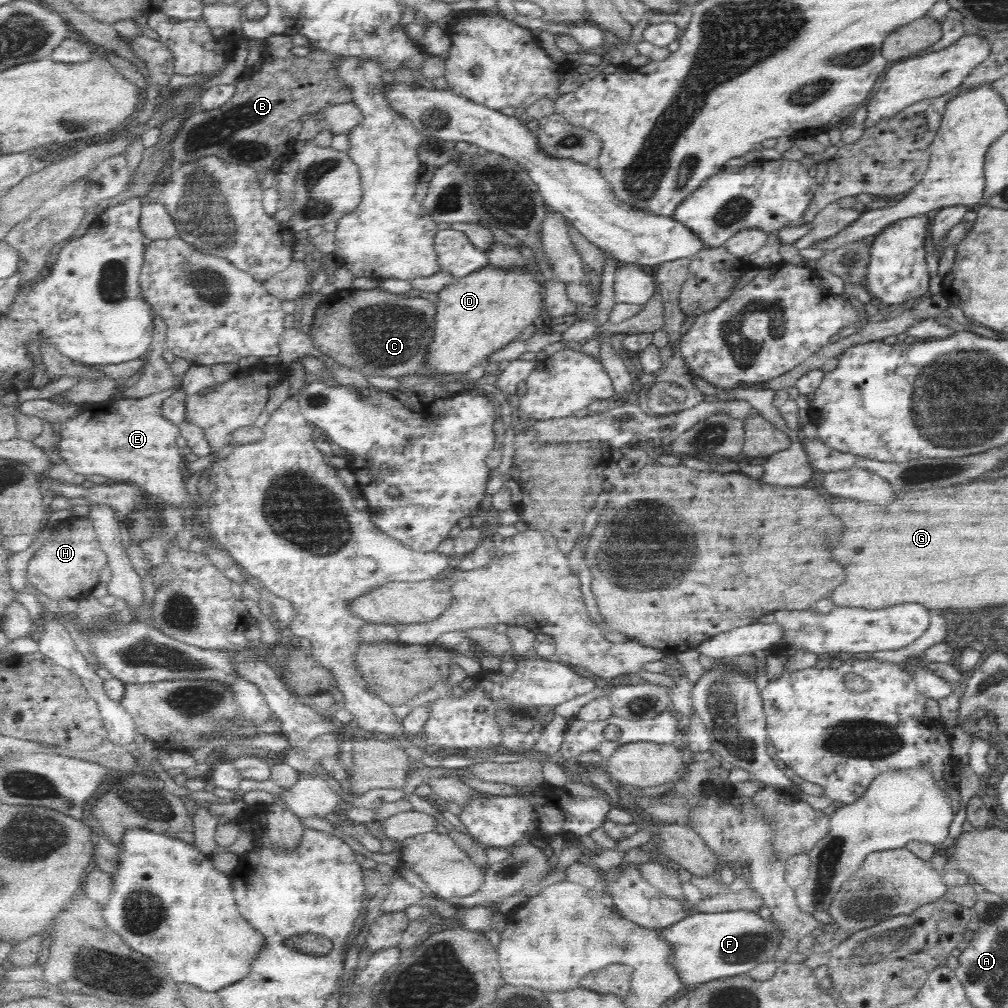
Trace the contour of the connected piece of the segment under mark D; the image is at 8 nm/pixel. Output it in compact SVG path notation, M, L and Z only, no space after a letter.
M488 264L442 288L436 303L434 338L425 358L428 374L458 374L478 364L487 366L486 360L496 350L513 343L539 316L544 305L540 285L527 268L508 271Z

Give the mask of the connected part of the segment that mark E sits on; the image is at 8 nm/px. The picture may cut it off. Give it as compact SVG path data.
M174 384L167 390L150 394L142 398L123 398L114 401L110 398L108 401L94 403L91 411L66 420L57 426L59 430L59 443L55 449L56 459L67 465L72 472L76 474L101 474L106 476L109 481L113 482L133 482L140 486L144 492L147 491L154 496L162 498L164 506L181 505L183 518L194 520L192 515L194 511L190 507L190 499L185 489L185 479L187 475L183 470L185 465L184 457L180 454L180 447L176 445L176 438L181 436L180 427L170 423L170 420L161 416L161 404L176 389L180 389L180 385Z

